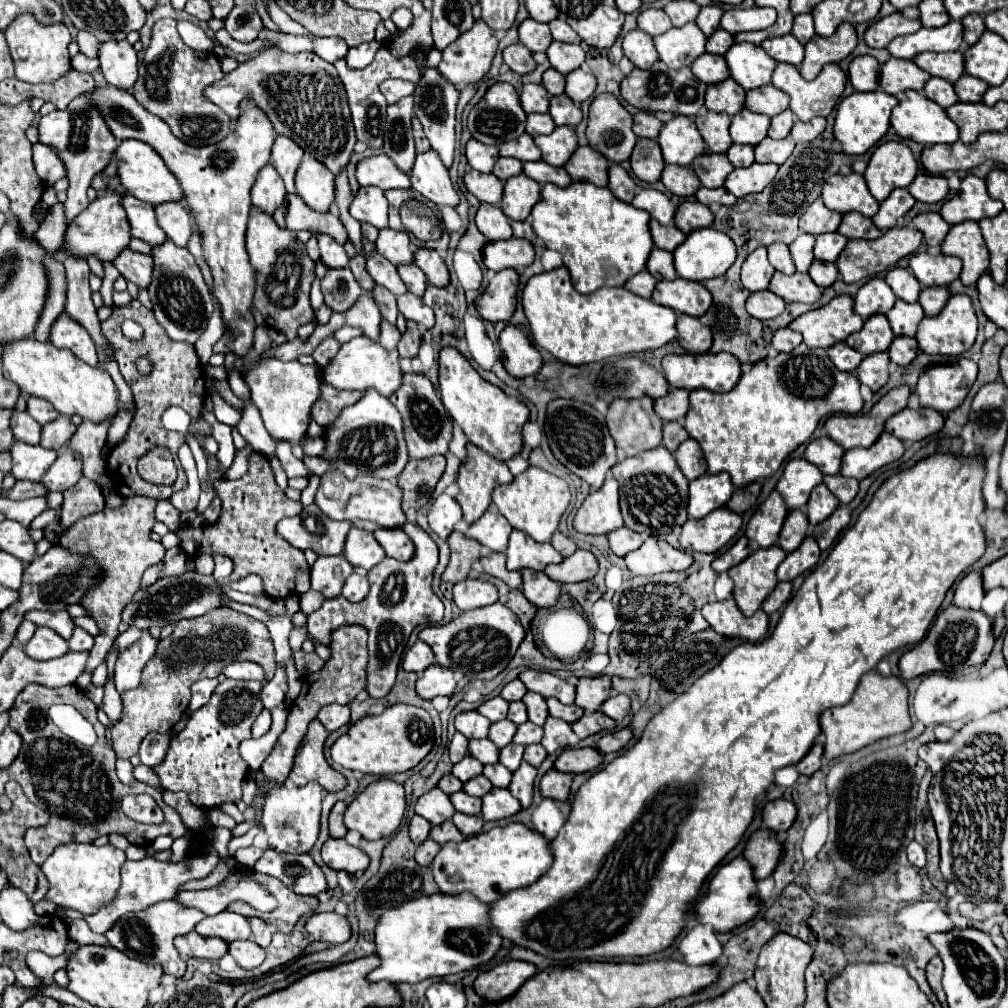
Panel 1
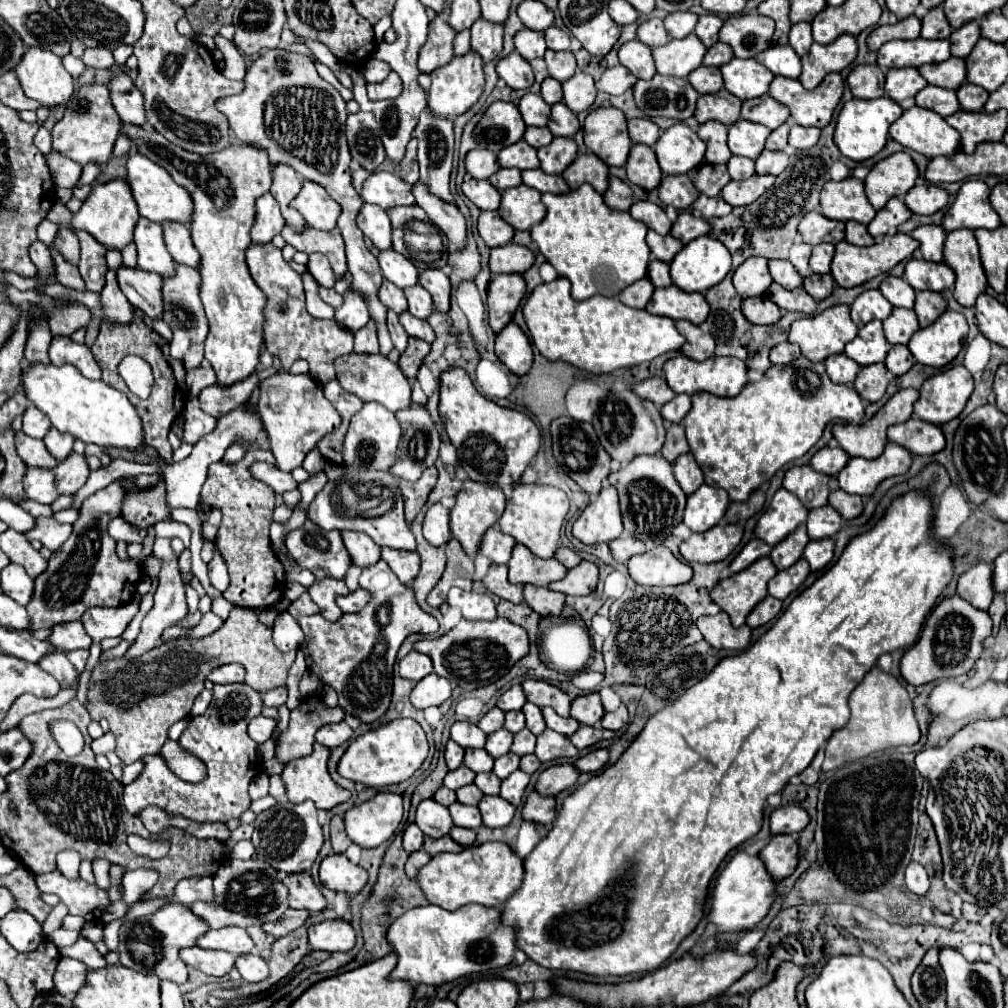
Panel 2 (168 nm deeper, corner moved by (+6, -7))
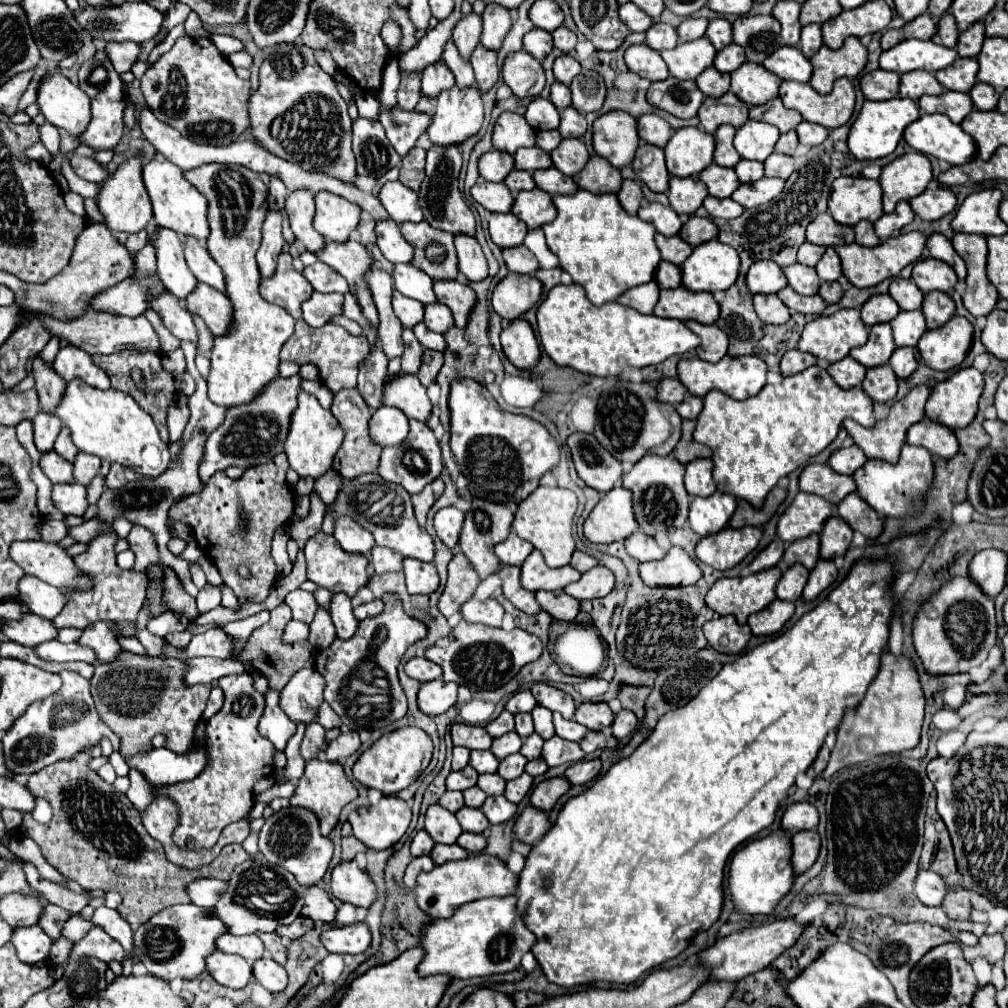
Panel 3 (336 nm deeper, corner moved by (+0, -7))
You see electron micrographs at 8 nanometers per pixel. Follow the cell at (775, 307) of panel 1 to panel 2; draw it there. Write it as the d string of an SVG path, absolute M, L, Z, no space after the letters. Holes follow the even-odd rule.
M749 297L743 299L741 303L741 311L743 315L755 323L755 325L773 325L779 321L781 317L781 309L777 305L773 305L767 297Z

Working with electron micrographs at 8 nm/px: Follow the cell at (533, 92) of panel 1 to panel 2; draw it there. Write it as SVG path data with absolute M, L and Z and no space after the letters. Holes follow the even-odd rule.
M525 93L519 101L519 111L523 115L523 121L525 125L547 125L549 121L549 111L551 107L543 101L541 95L535 95L535 93Z

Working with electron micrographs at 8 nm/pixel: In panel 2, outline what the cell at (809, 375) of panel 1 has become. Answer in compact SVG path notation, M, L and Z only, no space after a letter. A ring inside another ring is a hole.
M799 357L789 365L771 365L759 381L747 383L735 397L723 399L711 393L695 393L691 401L691 411L683 419L691 453L705 475L705 483L725 489L733 501L749 499L751 491L769 481L783 465L803 457L821 439L823 429L831 419L861 423L865 413L861 397L853 387L833 383L821 361L813 363L805 357Z

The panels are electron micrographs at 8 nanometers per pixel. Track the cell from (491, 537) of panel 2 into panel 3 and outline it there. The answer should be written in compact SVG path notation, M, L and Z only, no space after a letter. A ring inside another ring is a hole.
M511 533L503 543L495 545L495 555L499 557L499 561L503 565L517 565L521 567L523 561L527 559L527 555L533 551L535 547L523 539L519 539L515 533Z

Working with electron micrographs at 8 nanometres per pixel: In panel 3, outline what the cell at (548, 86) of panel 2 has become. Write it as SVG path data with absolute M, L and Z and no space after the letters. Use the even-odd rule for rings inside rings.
M555 81L551 85L551 103L559 111L563 111L565 107L569 107L571 105L571 91L569 91L569 87L563 85L563 83L559 83L559 81Z

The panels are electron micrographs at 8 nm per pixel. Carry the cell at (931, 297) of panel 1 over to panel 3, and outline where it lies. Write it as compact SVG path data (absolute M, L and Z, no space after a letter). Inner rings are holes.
M931 291L925 295L923 315L927 319L929 329L939 329L955 315L955 303L947 293Z

